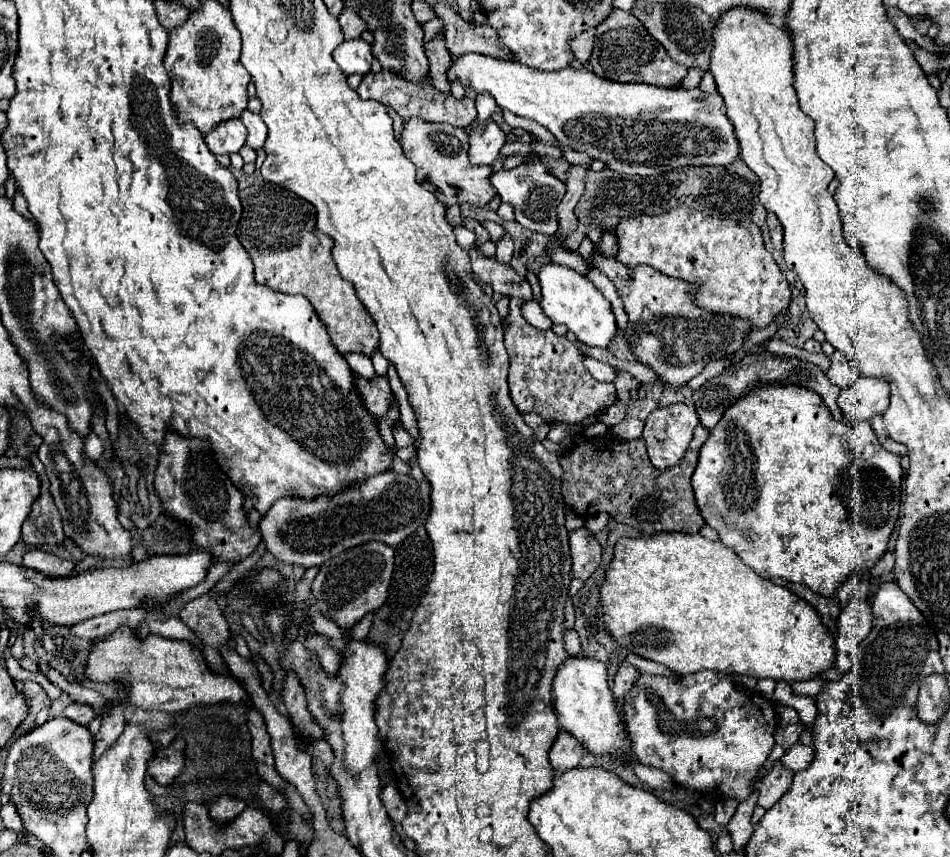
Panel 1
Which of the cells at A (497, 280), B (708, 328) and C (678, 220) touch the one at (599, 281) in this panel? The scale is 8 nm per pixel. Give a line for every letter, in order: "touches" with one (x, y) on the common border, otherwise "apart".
A: apart
B: touches (616, 291)
C: apart

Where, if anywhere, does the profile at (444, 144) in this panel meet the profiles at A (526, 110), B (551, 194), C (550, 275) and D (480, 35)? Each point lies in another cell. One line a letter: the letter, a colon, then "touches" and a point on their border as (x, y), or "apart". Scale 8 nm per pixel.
A: apart
B: touches (492, 185)
C: apart
D: apart

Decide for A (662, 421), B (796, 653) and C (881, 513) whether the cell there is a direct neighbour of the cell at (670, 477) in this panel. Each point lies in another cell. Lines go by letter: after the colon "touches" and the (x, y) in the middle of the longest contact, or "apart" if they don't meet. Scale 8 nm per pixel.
A: touches (670, 466)
B: touches (669, 531)
C: touches (692, 476)

